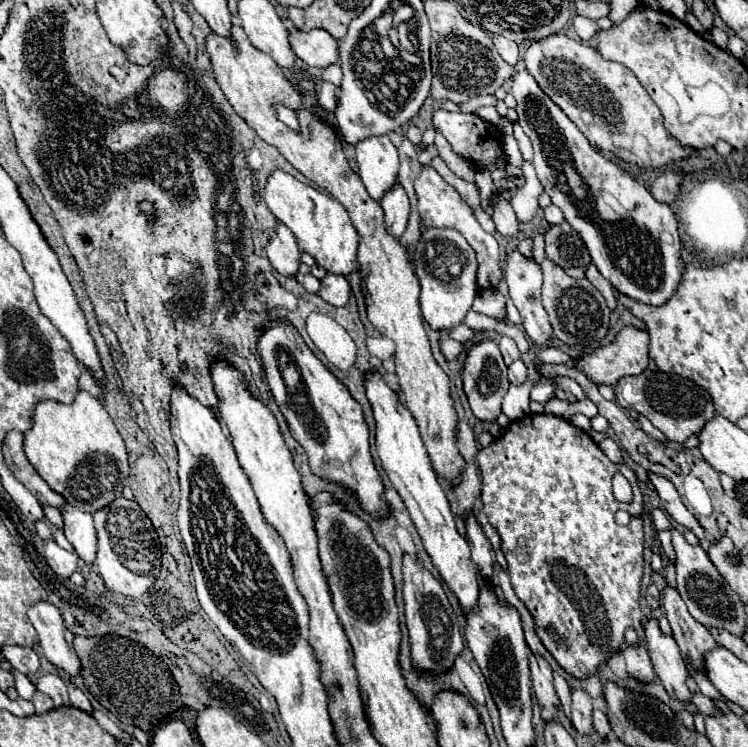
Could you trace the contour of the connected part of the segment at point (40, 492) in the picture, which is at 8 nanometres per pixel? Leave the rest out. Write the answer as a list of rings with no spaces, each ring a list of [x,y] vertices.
[[[9,431],[3,443],[3,457],[5,463],[9,465],[9,469],[13,471],[13,475],[39,499],[41,505],[53,505],[53,507],[63,507],[65,499],[51,491],[49,485],[37,475],[37,471],[31,467],[31,463],[27,461],[25,453],[23,453],[23,433],[19,431]]]

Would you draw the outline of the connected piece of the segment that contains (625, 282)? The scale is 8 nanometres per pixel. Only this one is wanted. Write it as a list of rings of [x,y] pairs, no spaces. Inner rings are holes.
[[[529,71],[513,75],[511,93],[517,99],[517,123],[523,127],[535,149],[533,165],[537,177],[545,193],[551,197],[551,203],[563,211],[565,221],[581,235],[599,273],[617,291],[635,301],[657,307],[665,305],[681,281],[681,237],[673,209],[667,203],[657,201],[651,191],[637,183],[623,167],[589,145],[587,137],[541,91]],[[571,159],[581,181],[587,185],[585,199],[575,199],[567,181],[559,181],[561,171],[557,165],[569,163]]]

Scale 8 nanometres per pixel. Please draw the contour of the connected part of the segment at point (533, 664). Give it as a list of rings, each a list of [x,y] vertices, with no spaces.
[[[533,653],[529,655],[529,667],[531,667],[531,681],[535,687],[535,695],[543,705],[543,719],[555,719],[555,711],[559,705],[559,699],[553,689],[553,671],[551,665],[545,661],[543,655]]]

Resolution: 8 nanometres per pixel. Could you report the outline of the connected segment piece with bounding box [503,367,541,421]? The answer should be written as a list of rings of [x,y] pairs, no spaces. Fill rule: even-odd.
[[[529,367],[529,379],[519,387],[515,387],[515,385],[509,387],[509,391],[503,399],[503,413],[511,421],[517,421],[517,419],[523,419],[529,415],[529,391],[539,379],[541,379],[541,375],[535,371],[535,367]]]

